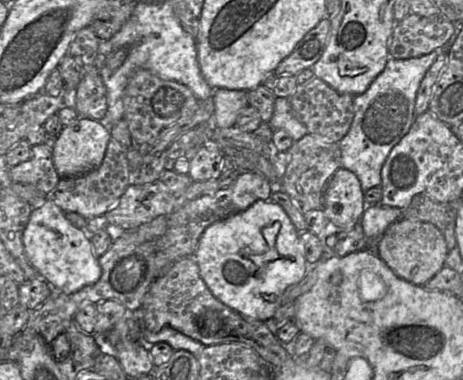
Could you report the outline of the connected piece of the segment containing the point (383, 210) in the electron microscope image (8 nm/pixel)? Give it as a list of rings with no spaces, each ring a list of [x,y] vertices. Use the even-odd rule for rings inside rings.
[[[382,204],[367,205],[360,220],[361,227],[367,238],[367,248],[375,252],[375,245],[395,221],[402,218],[402,210]]]

